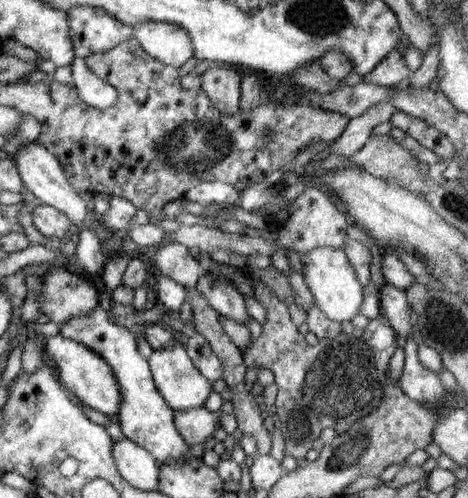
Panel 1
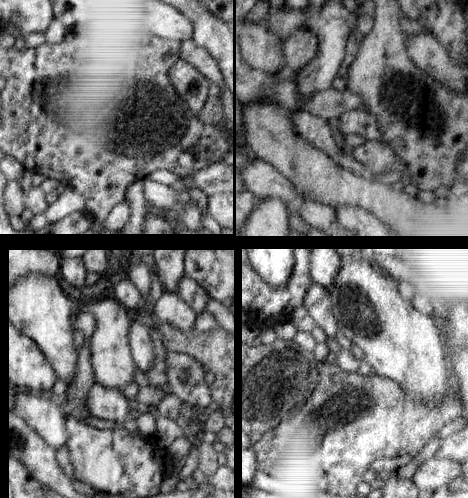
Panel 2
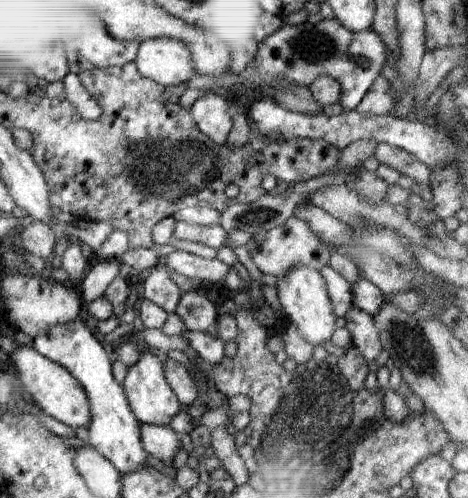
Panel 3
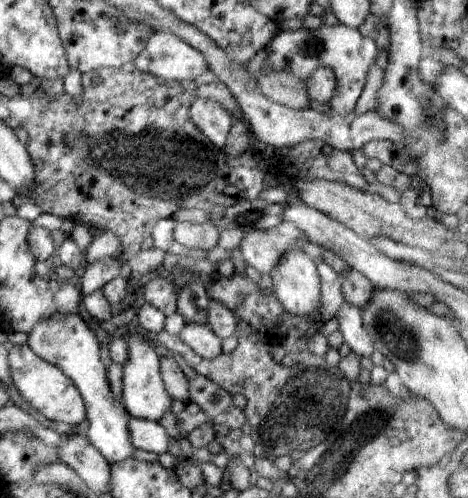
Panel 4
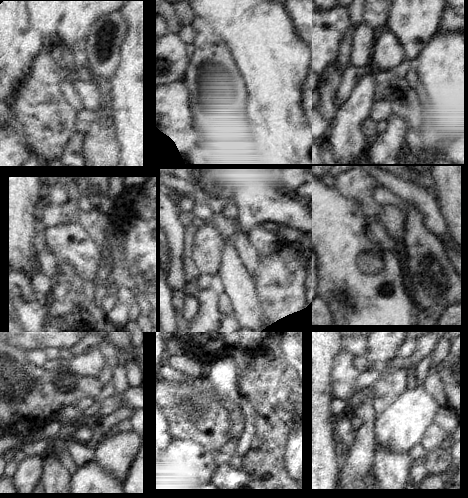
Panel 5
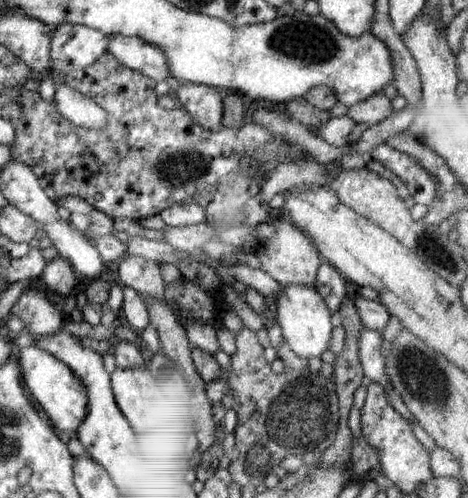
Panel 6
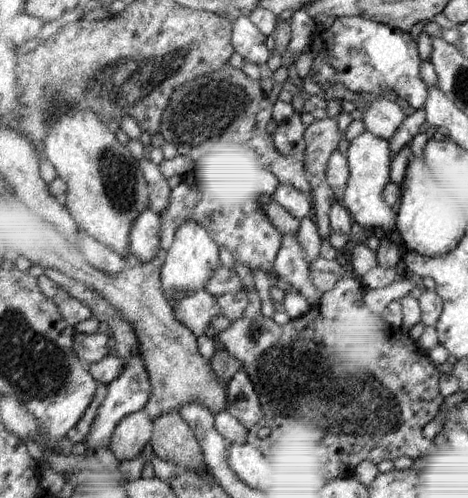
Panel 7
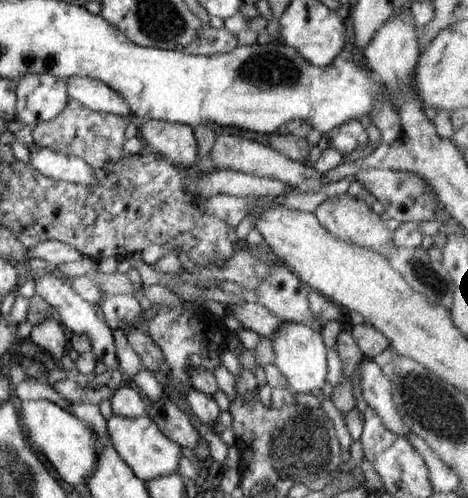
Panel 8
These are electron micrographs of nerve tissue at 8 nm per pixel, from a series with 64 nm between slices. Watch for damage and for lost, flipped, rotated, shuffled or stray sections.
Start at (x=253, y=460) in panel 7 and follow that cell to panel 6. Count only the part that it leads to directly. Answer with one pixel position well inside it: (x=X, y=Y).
(x=132, y=53)

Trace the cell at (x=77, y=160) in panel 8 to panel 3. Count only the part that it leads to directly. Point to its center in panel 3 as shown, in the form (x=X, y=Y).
(x=75, y=92)

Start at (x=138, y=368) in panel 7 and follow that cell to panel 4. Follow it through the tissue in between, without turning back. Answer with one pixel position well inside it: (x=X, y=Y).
(x=349, y=54)

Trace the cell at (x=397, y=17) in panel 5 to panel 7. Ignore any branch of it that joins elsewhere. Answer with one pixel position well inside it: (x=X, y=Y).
(x=369, y=157)

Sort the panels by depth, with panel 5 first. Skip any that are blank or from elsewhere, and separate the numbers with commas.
5, 8, 6, 1, 3, 4, 2, 7

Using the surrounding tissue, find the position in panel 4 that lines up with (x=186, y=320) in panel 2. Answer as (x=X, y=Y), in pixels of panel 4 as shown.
(x=210, y=343)

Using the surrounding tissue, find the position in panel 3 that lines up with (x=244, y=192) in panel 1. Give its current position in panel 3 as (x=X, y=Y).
(x=231, y=217)

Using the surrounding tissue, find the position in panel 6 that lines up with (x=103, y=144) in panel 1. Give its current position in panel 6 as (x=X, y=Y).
(x=79, y=156)

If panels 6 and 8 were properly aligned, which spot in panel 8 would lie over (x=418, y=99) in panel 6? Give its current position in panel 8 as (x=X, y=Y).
(x=389, y=118)

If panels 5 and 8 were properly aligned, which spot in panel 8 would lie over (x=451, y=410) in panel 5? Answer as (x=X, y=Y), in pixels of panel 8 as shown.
(x=289, y=409)

